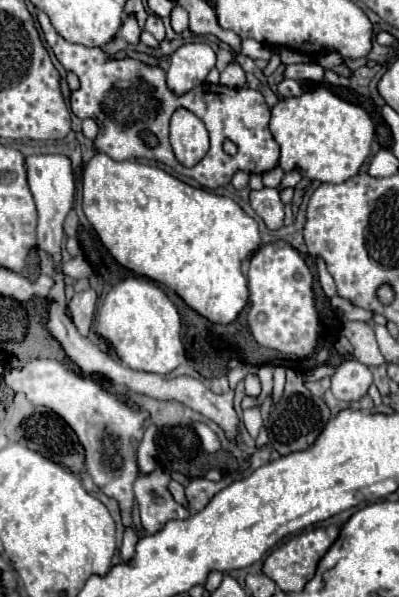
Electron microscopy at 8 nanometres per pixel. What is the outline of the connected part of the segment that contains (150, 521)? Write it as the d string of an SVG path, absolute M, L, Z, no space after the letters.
M157 468L147 476L141 474L133 484L133 492L141 512L141 526L147 534L157 532L157 528L161 528L161 524L169 520L183 520L185 516L189 516L189 510L177 504L167 490L169 482L169 472Z

